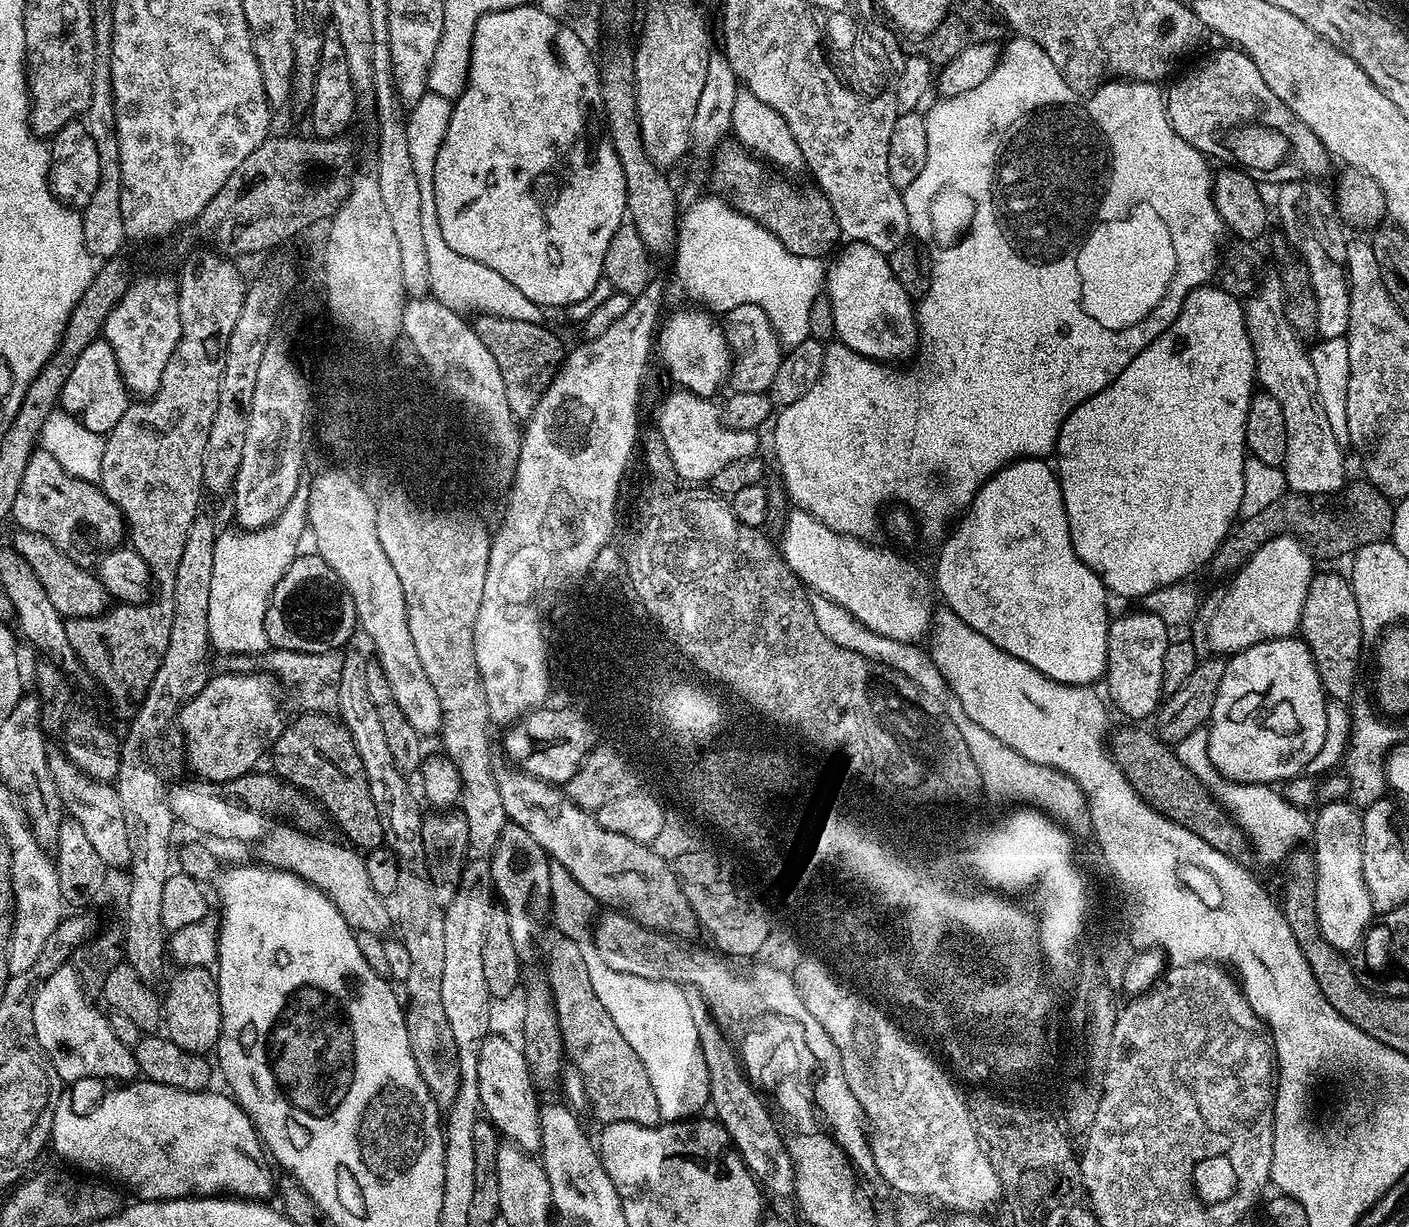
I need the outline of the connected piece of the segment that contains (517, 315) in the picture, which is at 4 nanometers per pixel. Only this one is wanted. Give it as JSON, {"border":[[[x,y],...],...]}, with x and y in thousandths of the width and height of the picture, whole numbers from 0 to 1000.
{"border":[[[307,75],[302,76],[295,85],[292,86],[288,97],[288,112],[291,116],[291,129],[294,131],[294,142],[297,144],[297,155],[300,161],[300,188],[302,196],[302,208],[305,214],[305,238],[309,244],[313,244],[317,251],[330,253],[336,251],[340,255],[348,255],[361,260],[383,264],[388,257],[384,249],[376,246],[368,233],[362,233],[356,223],[342,217],[317,198],[314,194],[314,184],[311,184],[311,171],[308,168],[308,132],[311,132],[311,122],[317,112],[319,103],[322,82],[314,80]]]}

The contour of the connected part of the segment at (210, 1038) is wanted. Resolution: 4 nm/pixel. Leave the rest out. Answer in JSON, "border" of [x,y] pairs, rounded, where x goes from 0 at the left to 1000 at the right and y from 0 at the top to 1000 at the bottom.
{"border":[[[143,789],[133,790],[128,799],[120,800],[119,809],[115,812],[115,838],[119,847],[129,852],[129,856],[148,859],[156,845],[158,826],[153,795],[150,791],[144,792]]]}

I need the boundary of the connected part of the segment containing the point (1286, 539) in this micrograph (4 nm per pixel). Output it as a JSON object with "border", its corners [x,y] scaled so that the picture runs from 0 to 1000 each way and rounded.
{"border":[[[915,435],[904,437],[889,452],[874,470],[874,477],[869,482],[863,500],[857,505],[857,525],[863,533],[877,533],[883,528],[895,525],[899,522],[913,522],[921,518],[924,502],[924,494],[927,494],[927,484],[933,469],[933,453],[921,438]]]}

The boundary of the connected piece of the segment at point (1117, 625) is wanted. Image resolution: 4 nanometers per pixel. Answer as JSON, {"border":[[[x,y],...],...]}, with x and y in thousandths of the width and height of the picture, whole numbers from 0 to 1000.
{"border":[[[808,497],[801,499],[789,506],[786,509],[786,567],[789,576],[801,584],[801,588],[812,588],[815,583],[820,581],[825,573],[825,535],[830,524],[830,512],[822,500]]]}

